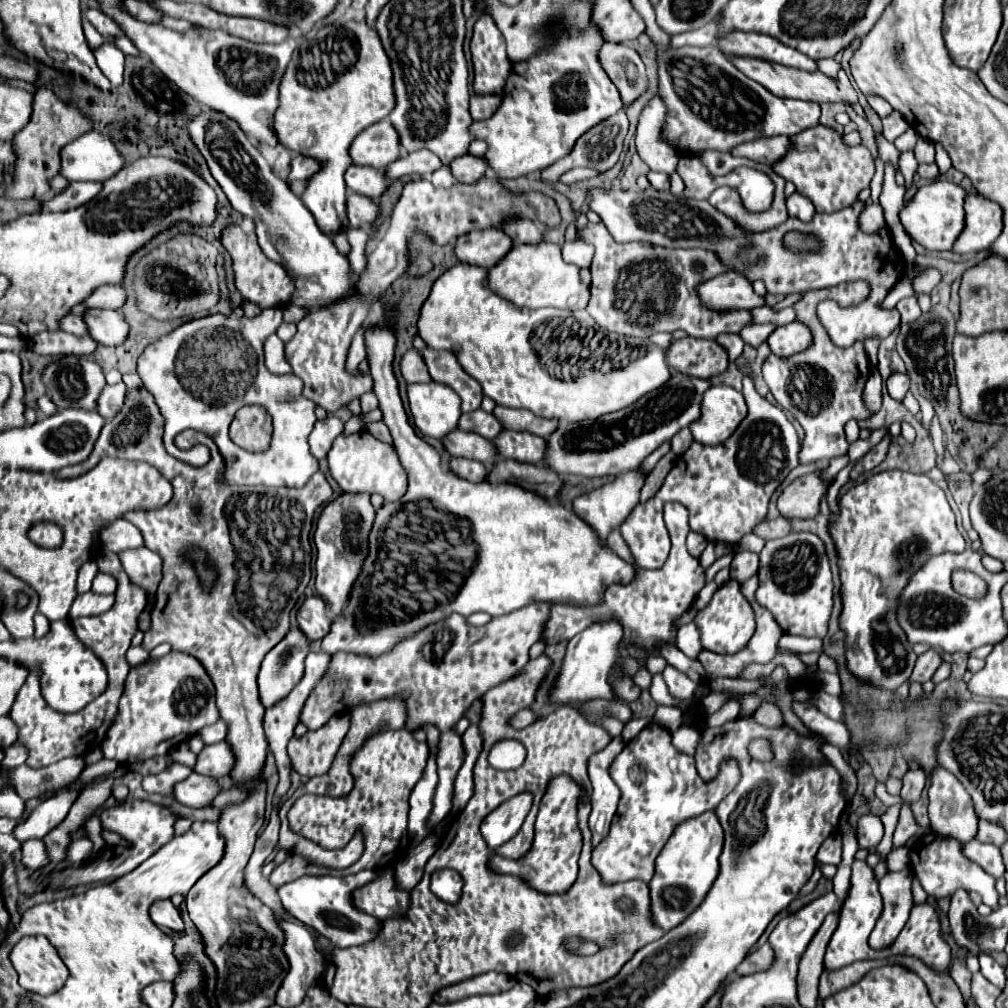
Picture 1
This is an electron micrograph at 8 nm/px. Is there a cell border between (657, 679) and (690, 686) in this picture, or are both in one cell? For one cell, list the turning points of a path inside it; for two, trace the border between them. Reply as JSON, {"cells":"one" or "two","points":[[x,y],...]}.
{"cells":"two","points":[[662,673],[663,679],[665,679],[665,683],[667,684],[669,693],[678,702],[689,702]]}

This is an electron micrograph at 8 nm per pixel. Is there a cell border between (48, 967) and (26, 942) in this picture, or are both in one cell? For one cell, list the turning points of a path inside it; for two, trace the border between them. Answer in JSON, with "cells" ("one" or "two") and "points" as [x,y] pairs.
{"cells":"one","points":[[42,962]]}

